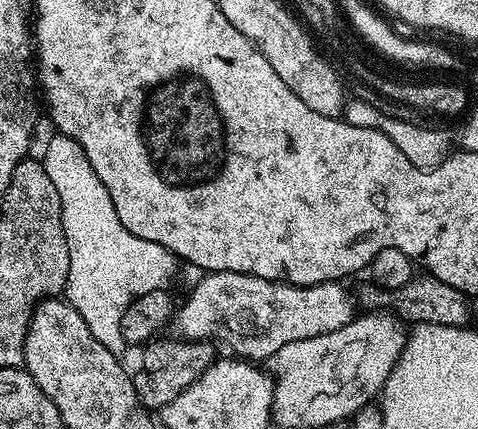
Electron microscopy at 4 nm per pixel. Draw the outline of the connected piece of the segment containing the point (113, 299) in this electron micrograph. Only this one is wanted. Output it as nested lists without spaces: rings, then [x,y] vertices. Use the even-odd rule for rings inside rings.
[[[53,135],[43,164],[59,191],[63,227],[69,244],[67,300],[77,308],[97,339],[112,353],[122,352],[121,320],[135,297],[147,291],[169,289],[177,273],[178,258],[159,243],[131,235],[111,203],[107,187],[95,175],[83,147],[70,137]]]

